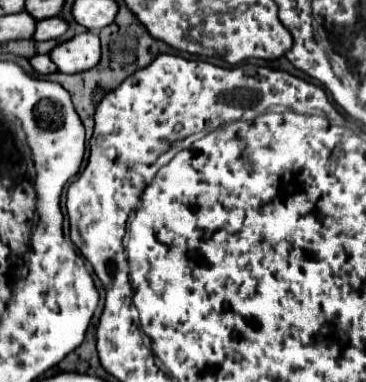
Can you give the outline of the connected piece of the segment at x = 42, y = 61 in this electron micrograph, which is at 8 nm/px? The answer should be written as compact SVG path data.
M35 55L35 57L29 59L29 63L31 63L31 67L33 67L37 73L41 73L41 75L47 75L47 73L55 73L55 71L57 71L57 67L55 67L55 63L49 59L49 55Z

